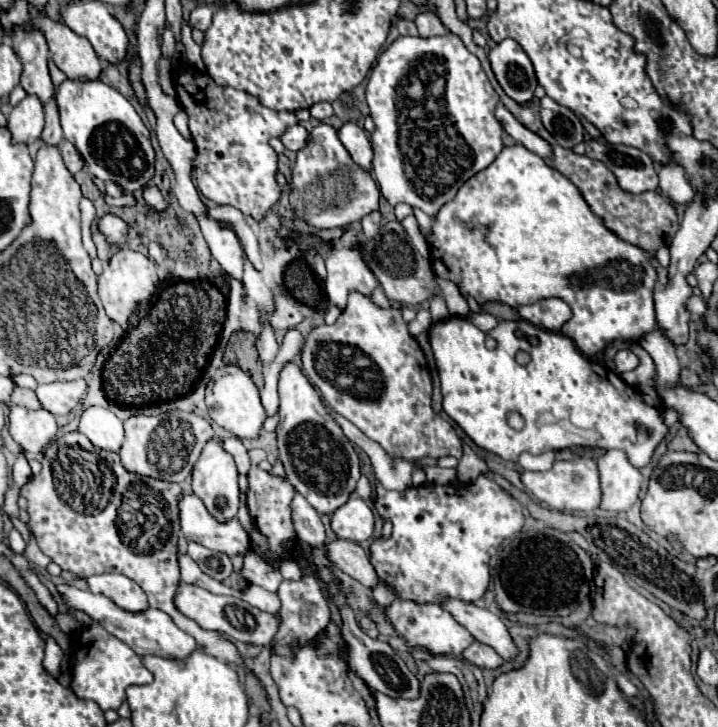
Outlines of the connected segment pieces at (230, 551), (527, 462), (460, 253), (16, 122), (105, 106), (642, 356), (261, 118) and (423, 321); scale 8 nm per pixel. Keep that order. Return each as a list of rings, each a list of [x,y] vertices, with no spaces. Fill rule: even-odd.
[[[182,495],[178,499],[178,511],[180,531],[188,541],[200,543],[214,551],[222,551],[228,557],[236,553],[244,555],[250,549],[248,535],[238,519],[226,525],[218,525],[218,521],[214,521],[214,517],[206,513],[206,507],[196,495]]]
[[[546,451],[542,455],[530,455],[530,453],[522,453],[520,455],[520,467],[526,471],[548,471],[554,463],[554,453]]]
[[[524,145],[504,147],[490,167],[470,177],[458,189],[456,197],[434,217],[428,243],[436,273],[452,279],[462,295],[474,297],[480,305],[486,301],[502,301],[516,307],[544,297],[564,299],[572,309],[572,319],[564,323],[562,335],[570,337],[588,357],[600,355],[606,345],[616,339],[640,341],[656,325],[652,299],[656,271],[650,265],[650,255],[614,237],[614,233],[590,213],[590,207],[582,201],[574,183],[566,181],[556,169],[550,169],[542,157]]]
[[[26,95],[10,113],[8,129],[14,143],[34,143],[44,129],[44,107],[36,95]]]
[[[66,79],[56,89],[56,101],[58,101],[58,109],[60,109],[64,137],[78,149],[78,153],[82,155],[82,159],[86,163],[86,171],[92,177],[96,177],[100,181],[114,181],[126,193],[144,189],[152,181],[156,153],[154,153],[154,147],[150,141],[150,131],[144,125],[144,121],[140,119],[140,115],[136,113],[136,109],[130,105],[130,101],[122,93],[118,93],[116,89],[112,89],[110,85],[106,85],[102,81],[80,83],[80,81]]]
[[[632,345],[630,347],[638,359],[640,359],[640,365],[628,373],[622,373],[622,379],[630,385],[650,385],[650,387],[656,387],[656,367],[654,367],[654,361],[652,357],[640,347],[640,345]]]
[[[178,69],[178,101],[186,109],[190,117],[190,133],[192,141],[196,145],[196,159],[194,159],[194,177],[196,177],[196,187],[198,191],[222,205],[234,205],[240,209],[244,215],[254,217],[256,221],[262,221],[266,217],[266,211],[280,199],[280,185],[276,183],[276,151],[268,145],[270,137],[280,137],[290,125],[294,125],[298,119],[290,111],[274,111],[266,109],[264,105],[258,103],[258,99],[250,97],[244,91],[236,91],[230,87],[218,87],[214,81],[210,81],[208,75],[196,73],[192,69]]]
[[[420,309],[416,319],[408,323],[408,330],[414,338],[417,338],[420,334],[428,330],[430,323],[432,323],[430,312]]]

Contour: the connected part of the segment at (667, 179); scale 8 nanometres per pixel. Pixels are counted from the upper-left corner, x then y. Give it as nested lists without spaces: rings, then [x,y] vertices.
[[[658,165],[658,177],[660,177],[660,193],[668,197],[674,205],[676,203],[690,203],[694,197],[694,191],[690,189],[690,183],[686,179],[686,173],[678,165]]]

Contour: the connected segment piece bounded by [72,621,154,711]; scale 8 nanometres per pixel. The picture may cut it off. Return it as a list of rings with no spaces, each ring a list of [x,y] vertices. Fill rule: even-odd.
[[[96,621],[92,627],[84,629],[78,637],[76,651],[74,651],[74,679],[72,679],[72,689],[80,699],[92,699],[100,705],[102,711],[108,709],[118,709],[122,701],[126,699],[124,689],[130,685],[146,685],[154,677],[152,673],[142,665],[140,655],[136,655],[126,643],[118,641],[102,625]],[[80,643],[80,645],[78,645]]]

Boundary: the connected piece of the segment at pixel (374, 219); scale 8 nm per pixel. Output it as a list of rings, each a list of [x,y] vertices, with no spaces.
[[[372,211],[370,215],[366,215],[366,217],[362,219],[362,229],[364,229],[364,235],[366,235],[366,237],[374,237],[374,235],[378,233],[380,219],[382,219],[382,213],[380,213],[380,211]]]

